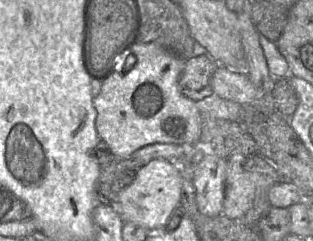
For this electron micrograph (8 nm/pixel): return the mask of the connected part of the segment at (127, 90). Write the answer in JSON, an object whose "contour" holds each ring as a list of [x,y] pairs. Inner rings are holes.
{"contour":[[[136,42],[122,53],[116,66],[116,72],[113,73],[105,82],[102,83],[100,93],[98,94],[98,96],[93,98],[93,106],[97,111],[97,117],[95,121],[97,134],[100,140],[102,140],[109,147],[110,151],[114,155],[122,158],[130,158],[131,154],[134,151],[144,146],[155,143],[195,146],[196,143],[200,142],[202,131],[202,117],[196,104],[197,101],[193,101],[184,96],[179,88],[179,78],[184,70],[185,61],[186,60],[179,58],[178,56],[157,43]]]}

